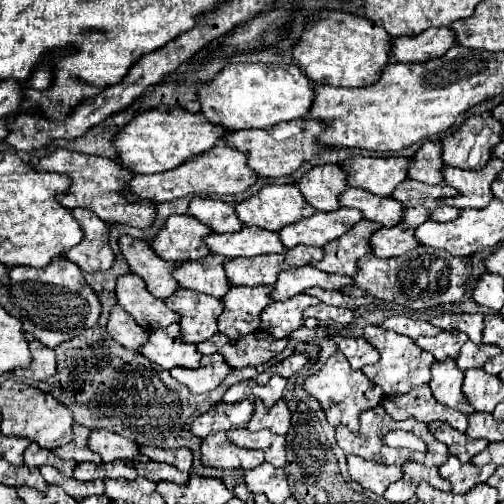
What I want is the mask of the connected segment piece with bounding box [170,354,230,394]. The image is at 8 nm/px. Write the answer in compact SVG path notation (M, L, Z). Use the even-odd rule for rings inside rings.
M222 354L202 356L200 368L182 368L182 366L170 368L172 378L188 386L190 392L194 394L206 394L214 390L226 378L228 372L230 372L230 366L226 364Z

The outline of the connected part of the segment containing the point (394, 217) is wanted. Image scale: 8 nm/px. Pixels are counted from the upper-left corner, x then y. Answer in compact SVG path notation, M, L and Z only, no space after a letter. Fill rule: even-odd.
M346 188L338 196L338 202L340 206L360 210L366 220L378 222L386 228L392 228L394 224L398 224L398 220L402 220L402 204L398 204L394 198L366 192L364 188Z

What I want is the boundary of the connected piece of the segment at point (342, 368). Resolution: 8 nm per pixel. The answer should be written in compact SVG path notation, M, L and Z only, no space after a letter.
M336 352L332 354L326 364L320 368L320 372L308 376L304 380L304 388L308 394L312 394L314 398L320 400L324 412L326 412L326 418L330 422L330 426L336 426L336 424L346 424L350 430L358 432L358 414L362 410L368 410L368 408L374 408L378 404L378 400L382 398L382 390L378 386L374 386L364 374L362 370L354 370L346 356L342 356L342 352Z

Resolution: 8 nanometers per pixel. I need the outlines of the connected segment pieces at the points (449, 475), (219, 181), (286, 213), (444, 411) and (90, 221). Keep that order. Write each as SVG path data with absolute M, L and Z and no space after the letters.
M448 456L448 462L440 466L440 476L450 482L450 488L454 494L468 492L472 486L486 482L496 470L496 464L476 466L472 462L462 464L456 456Z
M224 144L222 146L214 146L208 152L202 152L200 156L192 156L190 160L186 160L186 164L174 168L172 172L162 172L162 174L154 174L154 176L142 176L142 174L134 174L134 180L130 180L130 188L128 192L140 200L150 200L154 204L160 202L170 202L188 194L196 194L196 196L222 196L222 194L240 194L244 190L248 190L258 176L254 176L254 172L250 172L250 168L246 166L246 158L242 152L238 150L230 150Z
M296 184L262 186L256 196L242 200L234 210L244 226L258 226L272 232L316 212L306 204Z
M418 386L410 390L408 394L402 396L384 396L380 400L380 406L394 418L394 420L406 420L406 418L416 418L420 422L432 422L432 420L442 420L448 422L452 428L464 432L468 426L466 414L448 408L440 404L432 392L430 386Z
M74 208L72 216L78 220L84 238L64 256L82 272L108 270L114 262L114 252L108 246L108 224L84 208Z

